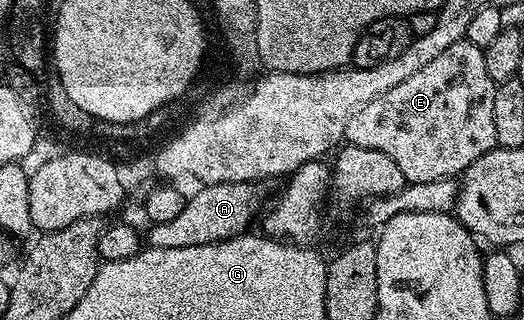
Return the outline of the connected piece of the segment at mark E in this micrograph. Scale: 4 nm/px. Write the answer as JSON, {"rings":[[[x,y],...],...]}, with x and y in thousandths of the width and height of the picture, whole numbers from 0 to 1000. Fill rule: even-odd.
{"rings":[[[878,125],[845,169],[836,169],[817,206],[807,206],[784,231],[784,244],[761,256],[761,269],[746,269],[735,294],[723,294],[700,319],[670,369],[662,369],[658,438],[672,459],[723,469],[723,481],[739,481],[754,519],[769,541],[775,575],[792,569],[830,569],[878,553],[922,481],[948,459],[945,431],[945,281],[937,231],[929,231],[926,153],[906,144],[895,125]]]}

